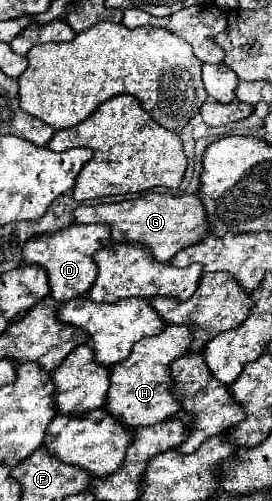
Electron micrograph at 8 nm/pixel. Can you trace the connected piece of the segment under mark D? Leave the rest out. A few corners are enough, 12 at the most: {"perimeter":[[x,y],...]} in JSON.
{"perimeter":[[72,224],[28,240],[26,264],[46,268],[50,296],[86,294],[106,224]]}

